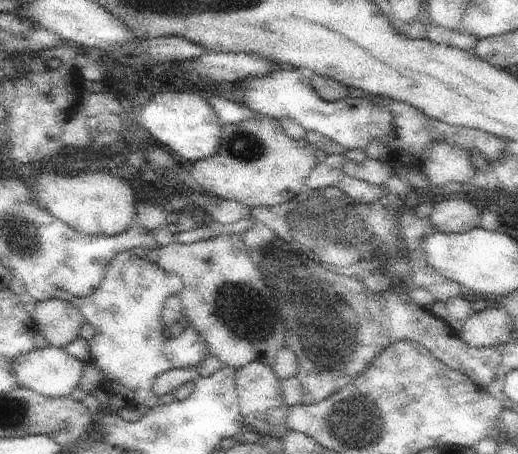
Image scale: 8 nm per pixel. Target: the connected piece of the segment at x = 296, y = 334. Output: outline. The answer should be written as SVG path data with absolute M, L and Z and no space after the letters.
M257 221L257 224L250 230L242 232L242 240L248 248L250 258L258 264L262 278L266 286L270 288L272 297L283 315L288 334L287 346L299 361L296 377L304 386L302 404L318 404L336 392L340 392L342 388L352 384L360 374L364 374L386 348L402 340L412 340L422 344L442 364L454 371L466 374L481 389L486 388L494 380L494 374L502 360L500 346L470 346L447 325L445 320L417 306L408 294L397 292L374 294L364 286L362 279L343 276L320 264L314 258L306 257L294 245L277 236L274 230L268 228L264 222Z

